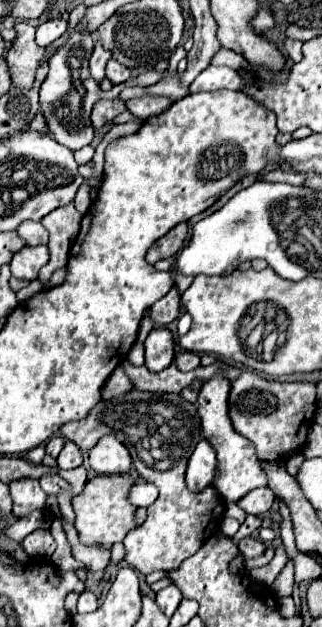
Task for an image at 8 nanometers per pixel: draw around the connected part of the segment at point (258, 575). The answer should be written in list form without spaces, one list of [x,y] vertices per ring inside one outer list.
[[[281,545],[281,547],[275,549],[275,557],[273,557],[265,567],[251,569],[249,576],[253,581],[271,585],[271,583],[277,579],[277,575],[281,573],[281,569],[285,567],[285,563],[287,563],[287,555],[285,555],[285,549],[283,549],[283,545]]]

